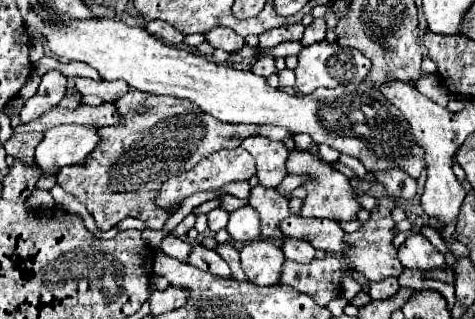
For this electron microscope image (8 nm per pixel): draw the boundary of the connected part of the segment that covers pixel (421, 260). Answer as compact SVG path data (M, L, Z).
M411 233L407 241L399 247L397 253L403 267L409 269L441 269L443 267L443 253L439 253L431 241L421 233Z

